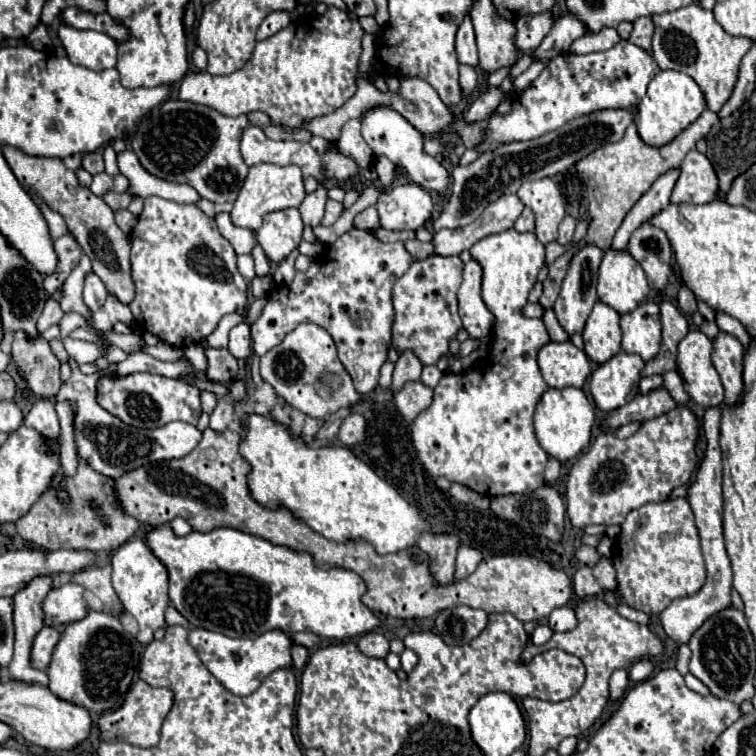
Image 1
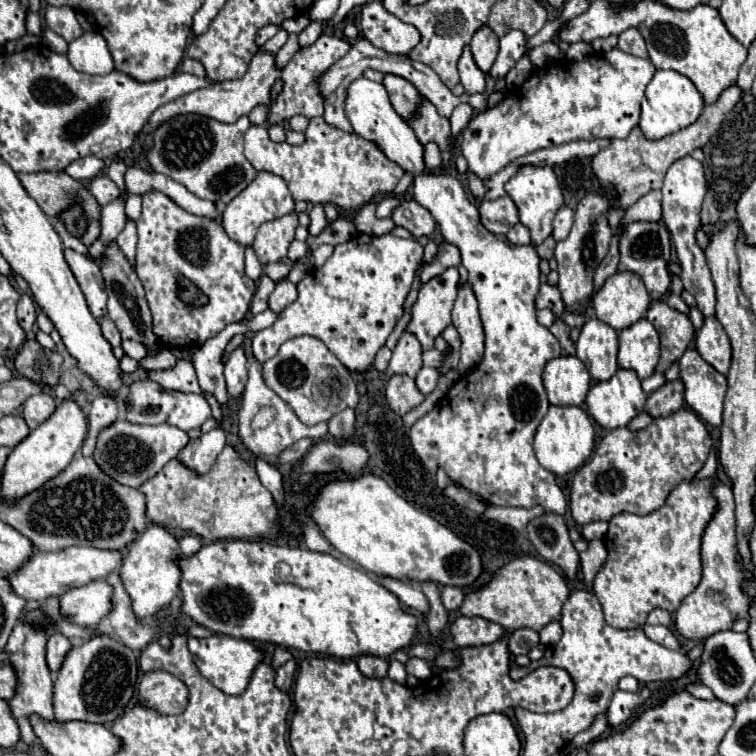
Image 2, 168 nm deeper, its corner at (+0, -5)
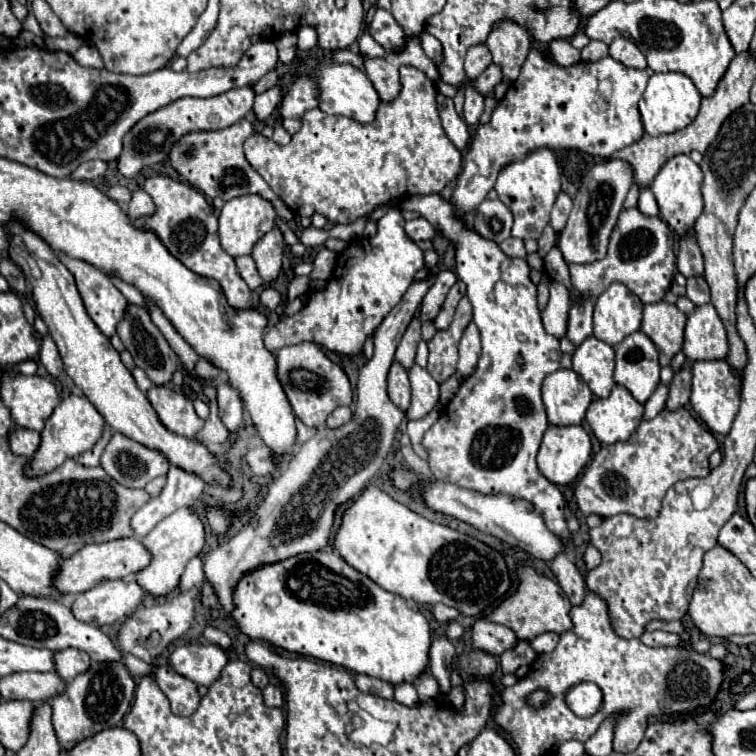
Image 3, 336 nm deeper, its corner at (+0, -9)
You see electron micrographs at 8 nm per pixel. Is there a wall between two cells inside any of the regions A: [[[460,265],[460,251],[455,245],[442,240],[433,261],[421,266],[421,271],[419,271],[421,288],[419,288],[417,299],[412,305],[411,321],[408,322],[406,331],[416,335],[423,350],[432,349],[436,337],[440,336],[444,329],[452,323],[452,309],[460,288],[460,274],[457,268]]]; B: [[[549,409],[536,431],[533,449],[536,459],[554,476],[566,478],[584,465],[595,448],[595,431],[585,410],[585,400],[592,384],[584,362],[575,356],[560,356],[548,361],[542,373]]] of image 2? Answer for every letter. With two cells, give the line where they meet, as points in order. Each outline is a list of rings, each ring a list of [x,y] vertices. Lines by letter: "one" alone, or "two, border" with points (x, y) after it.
A: two, border (456, 267), (450, 266), (446, 268), (421, 286)
B: two, border (549, 406), (556, 404), (583, 407)

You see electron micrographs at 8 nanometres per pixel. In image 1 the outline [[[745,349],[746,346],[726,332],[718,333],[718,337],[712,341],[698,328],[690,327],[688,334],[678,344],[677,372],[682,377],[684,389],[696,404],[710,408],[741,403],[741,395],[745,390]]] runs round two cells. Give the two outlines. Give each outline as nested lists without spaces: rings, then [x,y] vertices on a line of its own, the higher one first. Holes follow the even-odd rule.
[[[690,327],[678,344],[677,372],[691,399],[703,408],[723,406],[724,388],[712,362],[713,341]]]
[[[718,333],[713,341],[712,362],[718,371],[724,388],[723,406],[735,406],[741,403],[744,393],[744,355],[746,346],[727,334]]]

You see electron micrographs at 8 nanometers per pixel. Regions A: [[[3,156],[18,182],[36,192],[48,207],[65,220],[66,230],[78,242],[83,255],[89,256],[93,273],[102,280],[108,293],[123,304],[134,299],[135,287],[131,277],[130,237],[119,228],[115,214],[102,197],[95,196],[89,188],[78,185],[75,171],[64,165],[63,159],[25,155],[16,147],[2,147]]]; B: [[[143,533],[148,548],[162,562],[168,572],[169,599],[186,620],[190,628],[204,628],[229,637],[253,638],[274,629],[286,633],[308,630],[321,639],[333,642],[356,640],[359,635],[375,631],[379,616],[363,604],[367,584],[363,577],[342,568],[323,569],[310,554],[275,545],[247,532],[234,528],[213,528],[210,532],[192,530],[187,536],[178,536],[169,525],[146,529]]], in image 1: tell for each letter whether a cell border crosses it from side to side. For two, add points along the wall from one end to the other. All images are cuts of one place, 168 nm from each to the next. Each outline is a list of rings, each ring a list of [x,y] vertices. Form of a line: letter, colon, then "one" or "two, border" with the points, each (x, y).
A: one
B: one

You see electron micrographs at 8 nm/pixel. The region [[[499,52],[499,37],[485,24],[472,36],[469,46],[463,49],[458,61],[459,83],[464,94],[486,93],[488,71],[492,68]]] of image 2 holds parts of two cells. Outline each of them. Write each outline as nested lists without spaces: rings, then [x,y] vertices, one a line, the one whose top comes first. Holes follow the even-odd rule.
[[[485,24],[472,36],[469,49],[474,63],[484,74],[488,74],[498,56],[499,37],[496,37],[492,29],[488,28],[488,24]]]
[[[469,46],[463,49],[457,69],[459,72],[459,83],[464,88],[464,94],[474,95],[488,91],[486,88],[486,81],[489,83],[488,76],[474,63]]]

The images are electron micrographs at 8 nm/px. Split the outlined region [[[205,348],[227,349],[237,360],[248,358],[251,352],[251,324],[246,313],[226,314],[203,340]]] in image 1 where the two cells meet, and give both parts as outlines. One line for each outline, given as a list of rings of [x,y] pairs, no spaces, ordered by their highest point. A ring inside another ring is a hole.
[[[242,312],[226,314],[226,316],[222,317],[212,334],[203,340],[205,348],[227,349],[230,330],[233,326],[238,325],[241,319],[243,319]]]
[[[246,313],[238,325],[231,328],[227,350],[237,360],[248,358],[251,352],[251,324],[248,323]]]

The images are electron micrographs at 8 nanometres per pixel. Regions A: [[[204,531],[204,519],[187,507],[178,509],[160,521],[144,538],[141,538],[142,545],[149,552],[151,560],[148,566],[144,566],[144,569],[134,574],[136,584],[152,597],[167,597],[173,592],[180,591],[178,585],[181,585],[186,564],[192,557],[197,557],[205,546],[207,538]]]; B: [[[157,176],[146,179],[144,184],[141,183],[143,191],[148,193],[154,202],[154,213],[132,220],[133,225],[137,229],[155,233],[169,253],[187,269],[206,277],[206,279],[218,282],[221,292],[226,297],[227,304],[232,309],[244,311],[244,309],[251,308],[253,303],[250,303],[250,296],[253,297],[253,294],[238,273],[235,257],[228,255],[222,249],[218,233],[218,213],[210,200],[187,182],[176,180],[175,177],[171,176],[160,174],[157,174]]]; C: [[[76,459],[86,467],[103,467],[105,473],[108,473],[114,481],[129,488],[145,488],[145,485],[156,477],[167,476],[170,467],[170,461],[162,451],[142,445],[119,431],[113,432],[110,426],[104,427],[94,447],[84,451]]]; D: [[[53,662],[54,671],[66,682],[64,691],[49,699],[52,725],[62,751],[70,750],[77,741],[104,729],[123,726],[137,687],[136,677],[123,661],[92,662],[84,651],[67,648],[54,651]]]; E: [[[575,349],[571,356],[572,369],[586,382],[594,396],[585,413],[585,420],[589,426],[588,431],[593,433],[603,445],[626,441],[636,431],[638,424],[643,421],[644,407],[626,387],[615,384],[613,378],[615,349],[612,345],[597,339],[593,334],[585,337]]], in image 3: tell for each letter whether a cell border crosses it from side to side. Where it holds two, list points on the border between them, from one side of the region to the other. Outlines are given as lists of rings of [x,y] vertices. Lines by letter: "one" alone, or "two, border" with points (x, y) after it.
A: one
B: one
C: two, border (113, 432), (101, 452), (100, 465)
D: two, border (93, 662), (79, 673), (66, 682)
E: two, border (614, 383), (606, 396), (594, 397)

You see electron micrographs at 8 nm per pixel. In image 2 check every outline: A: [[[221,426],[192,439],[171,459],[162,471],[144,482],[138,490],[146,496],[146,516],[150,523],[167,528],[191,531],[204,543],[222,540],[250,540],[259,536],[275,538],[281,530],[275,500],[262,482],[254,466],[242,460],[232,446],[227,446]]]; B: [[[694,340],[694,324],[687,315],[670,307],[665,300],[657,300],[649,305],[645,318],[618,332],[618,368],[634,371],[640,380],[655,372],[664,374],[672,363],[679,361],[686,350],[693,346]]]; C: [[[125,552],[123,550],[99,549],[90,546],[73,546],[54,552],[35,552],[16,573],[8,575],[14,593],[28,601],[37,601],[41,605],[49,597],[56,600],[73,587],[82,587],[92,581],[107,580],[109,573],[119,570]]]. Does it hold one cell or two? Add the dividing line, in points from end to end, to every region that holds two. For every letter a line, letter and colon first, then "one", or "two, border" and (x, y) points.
A: two, border (226, 446), (217, 455), (215, 461), (206, 472), (201, 475), (175, 459)
B: two, border (645, 317), (657, 332), (659, 339), (660, 354), (654, 368), (655, 371)
C: one

